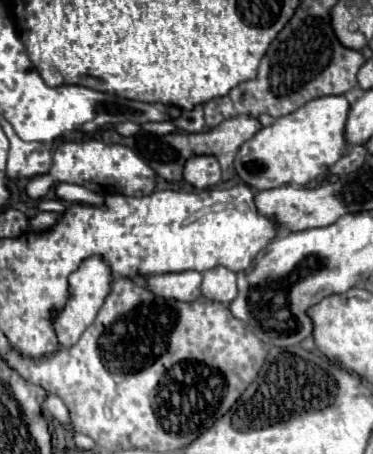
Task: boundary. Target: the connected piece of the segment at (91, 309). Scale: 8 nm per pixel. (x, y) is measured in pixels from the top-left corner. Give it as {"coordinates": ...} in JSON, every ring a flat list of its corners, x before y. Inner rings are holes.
{"coordinates":[[89,257,83,261,83,265,75,273,71,273,69,285,71,285,71,299,65,305,65,309,55,317,55,331,57,331,57,339,59,339,61,347,75,345,75,341,81,337,81,333,95,319,99,307,111,293,111,271,101,257]]}

